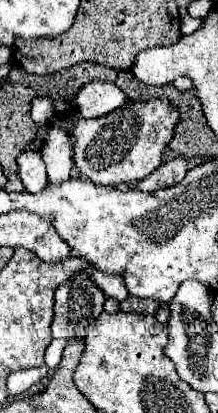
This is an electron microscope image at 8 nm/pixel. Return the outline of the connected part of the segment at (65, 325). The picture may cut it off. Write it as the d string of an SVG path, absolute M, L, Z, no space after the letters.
M75 273L67 283L59 285L55 291L55 317L53 317L53 337L83 337L87 325L103 313L105 295L91 281L87 273Z

